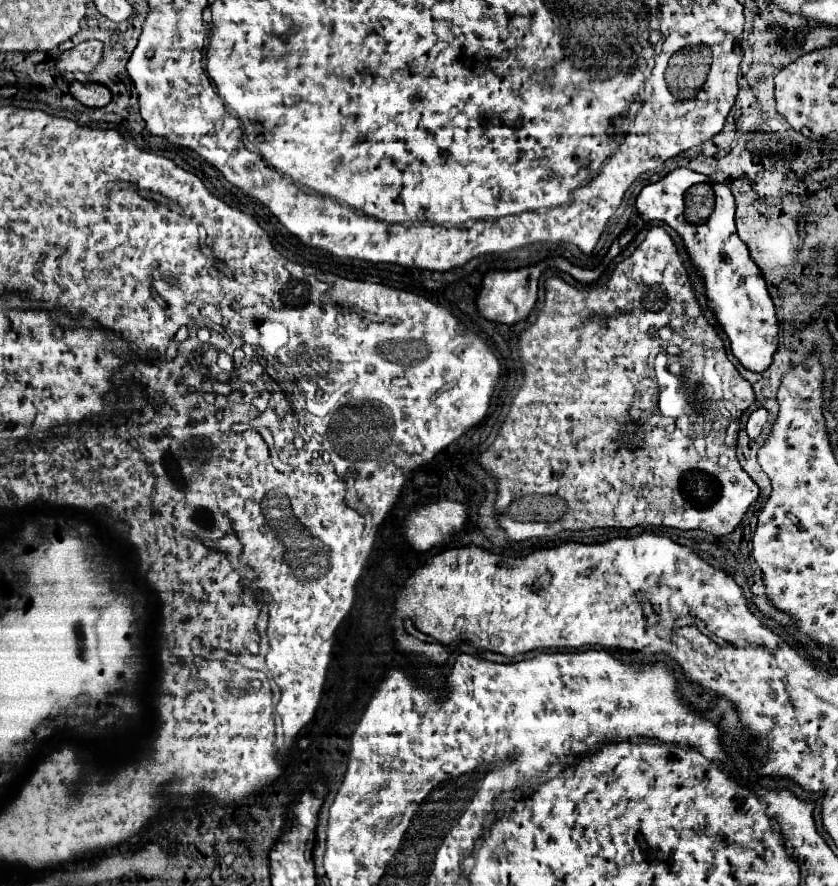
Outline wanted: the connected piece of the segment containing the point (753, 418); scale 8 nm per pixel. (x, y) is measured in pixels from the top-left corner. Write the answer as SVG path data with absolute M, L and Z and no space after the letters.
M765 408L755 410L755 412L749 416L749 422L747 422L747 426L745 426L747 436L749 436L751 440L757 440L759 434L761 434L761 430L763 430L763 426L765 426L765 422L767 422L767 410L765 410Z

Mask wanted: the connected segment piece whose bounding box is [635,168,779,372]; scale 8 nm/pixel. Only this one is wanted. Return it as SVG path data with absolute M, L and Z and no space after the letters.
M677 168L641 190L635 202L635 212L645 222L667 222L683 238L691 264L705 284L709 308L731 342L733 356L747 370L767 370L777 352L779 324L765 280L761 278L757 264L751 260L747 244L741 238L735 238L735 202L731 190L725 184L713 182L705 174Z

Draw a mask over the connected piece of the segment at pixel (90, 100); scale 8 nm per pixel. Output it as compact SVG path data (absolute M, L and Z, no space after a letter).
M71 82L69 92L89 108L103 108L111 100L111 92L97 82Z

